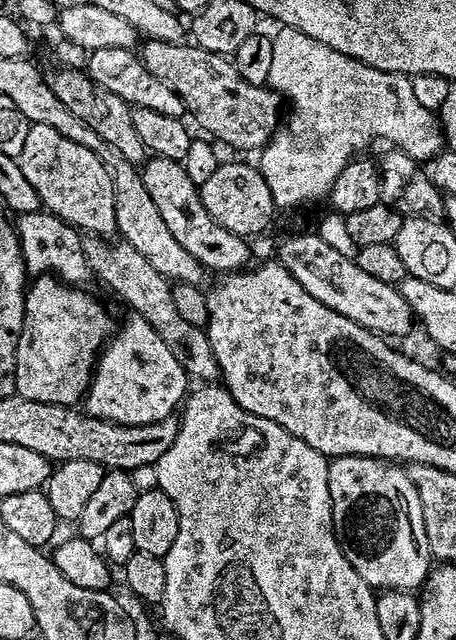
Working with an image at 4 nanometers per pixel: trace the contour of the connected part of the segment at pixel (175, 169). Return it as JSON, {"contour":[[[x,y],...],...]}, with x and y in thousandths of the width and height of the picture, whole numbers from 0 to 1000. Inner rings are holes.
{"contour":[[[333,244],[318,248],[307,277],[311,284],[320,284],[320,297],[329,302],[338,323],[355,333],[355,342],[373,358],[373,366],[382,366],[382,373],[414,397],[425,397],[425,403],[434,403],[445,419],[463,423],[467,419],[469,423],[482,425],[480,428],[498,428],[533,420],[546,411],[546,377],[496,359],[496,353],[478,353],[478,347],[461,341],[461,328],[443,322],[436,292],[417,281],[397,252]]]}

